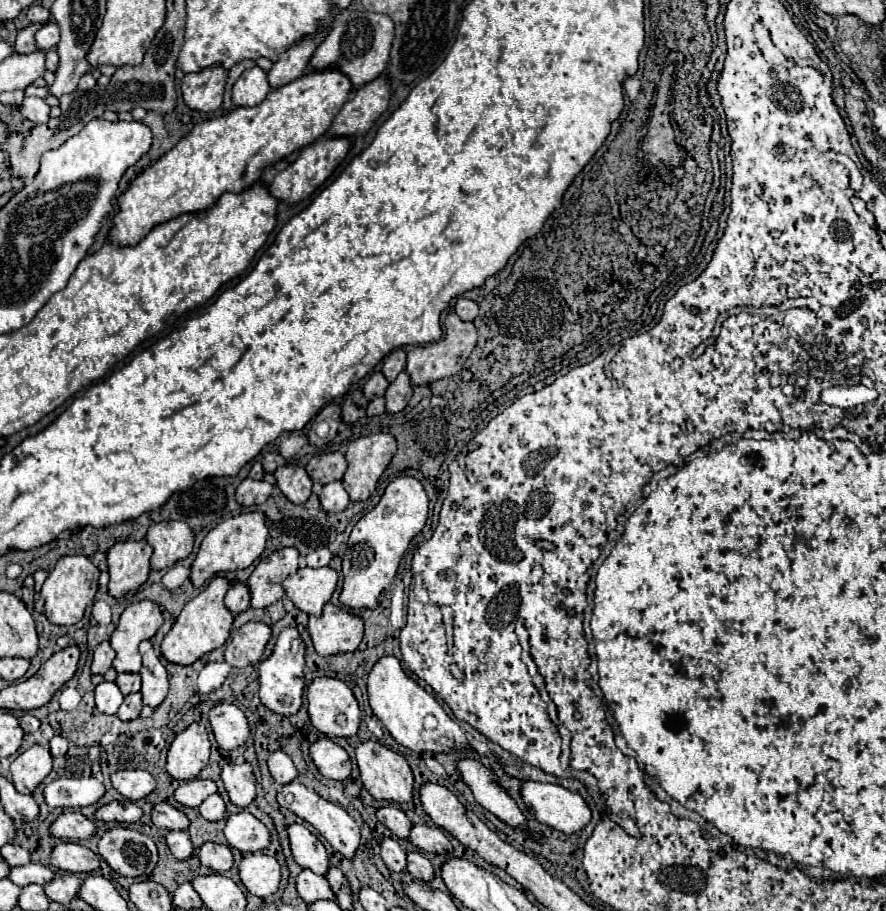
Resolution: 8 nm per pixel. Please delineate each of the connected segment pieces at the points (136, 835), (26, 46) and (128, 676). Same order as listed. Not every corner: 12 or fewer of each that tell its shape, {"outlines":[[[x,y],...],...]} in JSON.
{"outlines":[[[113,827],[99,855],[125,877],[147,877],[157,865],[151,837]],[[41,25],[19,31],[15,51],[19,55],[37,49],[33,35]],[[119,673],[115,683],[123,695],[141,689],[139,673]]]}

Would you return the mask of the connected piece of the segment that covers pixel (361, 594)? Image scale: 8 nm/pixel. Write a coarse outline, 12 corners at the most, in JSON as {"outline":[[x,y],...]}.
{"outline":[[391,481],[353,527],[339,601],[375,609],[429,499]]}

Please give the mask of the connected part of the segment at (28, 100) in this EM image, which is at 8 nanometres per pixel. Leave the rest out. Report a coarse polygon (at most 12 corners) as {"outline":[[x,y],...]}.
{"outline":[[25,97],[19,111],[33,123],[49,119],[49,105],[39,97]]}

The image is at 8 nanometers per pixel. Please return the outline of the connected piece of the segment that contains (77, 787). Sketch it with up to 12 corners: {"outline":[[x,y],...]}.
{"outline":[[61,777],[45,785],[51,809],[97,803],[105,793],[99,779]]}

